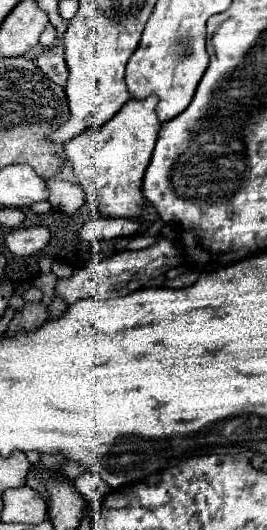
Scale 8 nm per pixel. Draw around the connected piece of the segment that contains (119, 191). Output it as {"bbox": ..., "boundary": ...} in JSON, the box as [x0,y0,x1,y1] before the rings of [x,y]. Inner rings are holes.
{"bbox":[64,96,162,218],"boundary":[[[158,96],[142,100],[130,98],[106,124],[88,128],[64,144],[64,152],[74,168],[78,184],[82,186],[86,198],[92,200],[104,216],[134,218],[142,210],[142,176],[144,168],[148,168],[162,126],[154,112],[156,104]]]}

